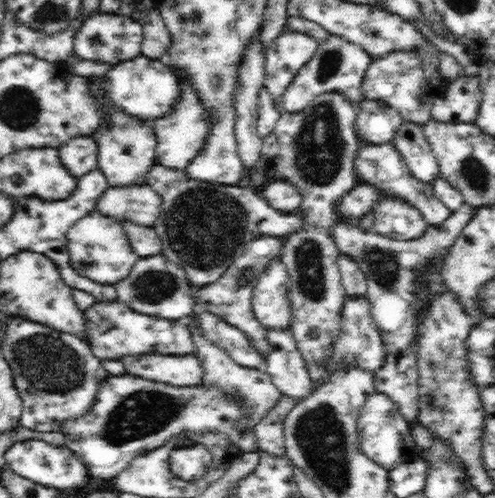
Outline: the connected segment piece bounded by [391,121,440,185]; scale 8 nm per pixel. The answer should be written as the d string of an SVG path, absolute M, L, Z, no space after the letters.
M404 121L391 142L408 165L412 176L429 185L440 176L438 161L420 123Z

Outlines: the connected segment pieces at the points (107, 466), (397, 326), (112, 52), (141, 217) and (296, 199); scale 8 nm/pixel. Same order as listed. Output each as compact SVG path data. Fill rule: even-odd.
M110 375L106 382L102 384L102 387L99 388L98 396L96 397L96 404L90 410L88 410L87 414L84 416L80 416L80 418L70 419L67 422L64 422L64 426L62 426L62 430L60 430L60 434L63 434L66 437L66 447L70 449L73 454L78 455L80 460L86 465L86 471L89 472L89 479L94 482L94 478L104 478L104 480L108 480L108 478L114 478L116 474L120 474L123 472L136 456L140 456L140 454L144 454L144 452L148 452L148 450L154 450L154 448L161 448L164 444L168 443L168 440L172 440L176 437L176 434L182 434L182 432L218 432L222 435L230 436L232 440L236 440L238 438L238 447L244 446L244 448L248 448L248 450L254 450L254 448L258 448L258 446L254 446L254 432L250 430L248 434L238 434L238 430L234 428L234 422L240 418L240 416L248 416L248 413L244 415L244 410L242 410L242 406L236 402L236 400L228 400L227 396L233 394L227 394L223 392L220 388L200 388L200 386L183 386L183 385L174 385L174 384L166 384L165 382L156 382L152 380L146 380L142 376L132 376L132 375Z
M462 204L462 207L452 213L446 222L439 224L438 227L429 226L425 235L421 239L411 241L400 241L394 237L382 236L372 229L364 229L357 221L347 220L347 217L337 217L333 222L332 228L328 232L332 235L332 240L336 243L336 248L342 255L354 259L358 267L366 275L367 293L365 298L371 304L371 315L377 324L377 328L382 332L383 345L387 352L386 364L382 369L376 371L375 392L386 394L392 398L392 401L398 405L400 415L406 419L406 423L417 420L419 416L419 384L417 382L417 352L414 342L416 342L416 308L420 308L420 295L416 295L416 287L412 287L412 272L424 264L424 260L440 260L440 256L448 254L452 242L460 236L468 220L476 214L477 209L468 204Z
M96 13L83 20L74 33L74 54L82 60L108 63L110 66L142 55L143 26L137 20L124 15Z
M144 184L108 187L96 204L96 213L114 220L130 220L152 227L162 212L161 196Z
M269 180L259 194L267 200L271 208L282 213L292 214L301 206L301 194L286 181Z

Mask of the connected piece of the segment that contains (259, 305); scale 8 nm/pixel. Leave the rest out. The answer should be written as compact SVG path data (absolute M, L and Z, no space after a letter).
M281 257L273 258L261 272L251 296L251 303L256 318L264 328L290 329L292 312L287 293L289 281L289 272Z

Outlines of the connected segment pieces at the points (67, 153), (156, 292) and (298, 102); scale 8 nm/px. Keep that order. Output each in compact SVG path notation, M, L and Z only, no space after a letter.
M91 136L68 140L59 148L59 155L67 171L78 179L84 173L97 168L98 147Z
M163 253L138 257L128 276L114 286L117 298L125 302L132 310L145 315L163 317L166 320L185 320L196 305L194 289L186 279L184 268L170 262Z
M332 35L328 40L318 43L319 48L315 52L316 56L304 64L302 70L296 74L281 96L281 102L288 112L304 110L316 96L320 96L324 92L338 92L356 104L364 100L362 83L364 75L373 62L370 54L360 45L348 42L338 35Z

